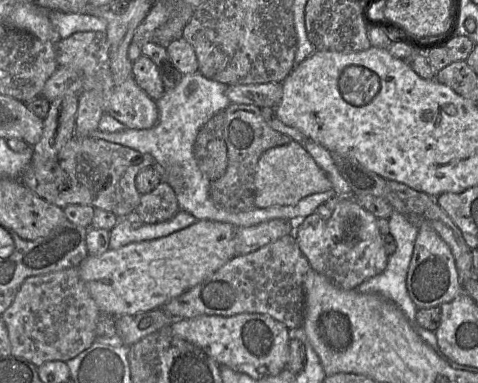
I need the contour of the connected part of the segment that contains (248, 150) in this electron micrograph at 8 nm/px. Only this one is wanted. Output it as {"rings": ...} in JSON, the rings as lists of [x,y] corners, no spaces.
{"rings":[[[231,103],[224,110],[223,137],[227,147],[225,174],[210,183],[209,195],[214,205],[229,212],[238,213],[255,207],[254,176],[259,158],[267,150],[289,144],[290,137],[273,130],[265,122],[261,109],[255,105]]]}

